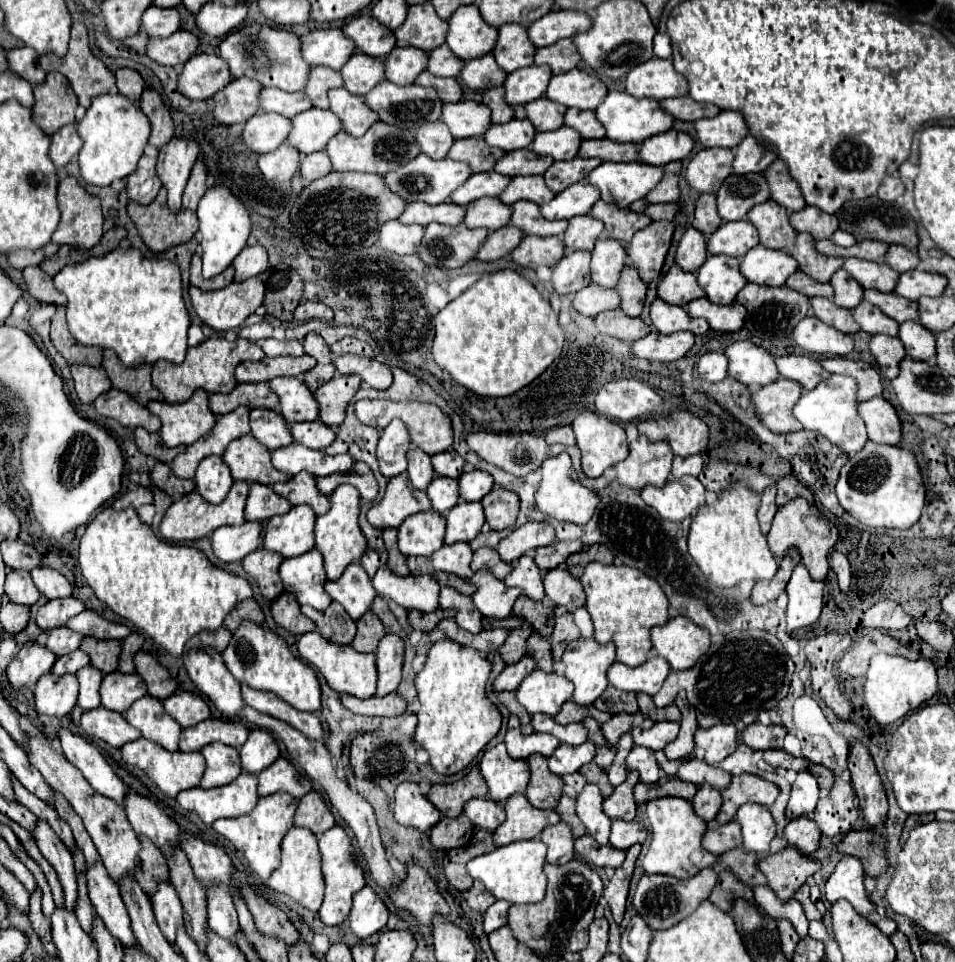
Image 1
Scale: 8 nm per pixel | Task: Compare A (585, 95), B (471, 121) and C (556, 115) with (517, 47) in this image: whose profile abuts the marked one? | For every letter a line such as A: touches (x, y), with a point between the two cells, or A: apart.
A: apart
B: apart
C: apart

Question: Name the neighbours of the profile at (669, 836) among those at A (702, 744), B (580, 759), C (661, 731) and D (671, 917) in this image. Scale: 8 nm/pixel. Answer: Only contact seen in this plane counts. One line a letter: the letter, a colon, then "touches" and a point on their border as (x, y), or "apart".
A: apart
B: apart
C: apart
D: touches (680, 878)

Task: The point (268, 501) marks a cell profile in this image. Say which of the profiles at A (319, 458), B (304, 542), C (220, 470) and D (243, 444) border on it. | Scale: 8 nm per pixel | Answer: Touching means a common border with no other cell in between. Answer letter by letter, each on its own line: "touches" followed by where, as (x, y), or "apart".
A: apart
B: touches (279, 514)
C: apart
D: touches (260, 483)

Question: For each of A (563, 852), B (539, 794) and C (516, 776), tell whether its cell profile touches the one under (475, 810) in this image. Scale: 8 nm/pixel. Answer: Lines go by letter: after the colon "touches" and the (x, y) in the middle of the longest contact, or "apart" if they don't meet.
A: apart
B: apart
C: touches (493, 800)

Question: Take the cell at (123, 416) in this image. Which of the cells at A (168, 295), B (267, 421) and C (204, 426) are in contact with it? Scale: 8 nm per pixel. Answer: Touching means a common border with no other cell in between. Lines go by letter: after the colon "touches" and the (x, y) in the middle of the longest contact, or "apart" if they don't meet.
A: apart
B: apart
C: touches (155, 416)

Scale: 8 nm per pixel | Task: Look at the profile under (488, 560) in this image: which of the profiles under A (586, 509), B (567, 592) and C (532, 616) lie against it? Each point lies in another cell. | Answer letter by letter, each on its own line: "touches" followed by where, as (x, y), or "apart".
A: apart
B: apart
C: apart

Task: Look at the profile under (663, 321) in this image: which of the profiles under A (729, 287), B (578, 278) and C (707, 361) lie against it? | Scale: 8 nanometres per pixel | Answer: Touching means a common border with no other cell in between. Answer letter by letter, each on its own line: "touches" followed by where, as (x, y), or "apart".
A: apart
B: apart
C: apart

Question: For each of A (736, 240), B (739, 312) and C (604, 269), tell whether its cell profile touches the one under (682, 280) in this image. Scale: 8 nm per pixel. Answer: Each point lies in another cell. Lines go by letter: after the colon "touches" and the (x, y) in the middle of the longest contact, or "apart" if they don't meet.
A: apart
B: touches (693, 299)
C: apart

